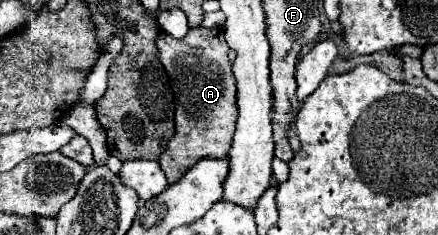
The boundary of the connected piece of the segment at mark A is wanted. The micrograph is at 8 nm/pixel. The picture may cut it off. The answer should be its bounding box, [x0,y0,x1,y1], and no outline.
[156,27,238,183]

